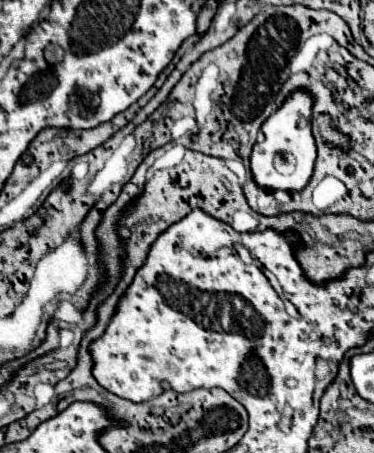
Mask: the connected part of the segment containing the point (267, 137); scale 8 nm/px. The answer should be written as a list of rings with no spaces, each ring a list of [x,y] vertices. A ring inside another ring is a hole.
[[[295,88],[285,102],[273,112],[263,124],[261,124],[261,138],[257,138],[251,154],[251,172],[255,182],[265,188],[265,190],[287,190],[287,192],[299,192],[307,186],[317,148],[315,148],[315,138],[311,134],[311,114],[313,114],[313,104],[315,98],[309,90],[305,88]],[[279,158],[293,158],[289,168],[277,168]]]

